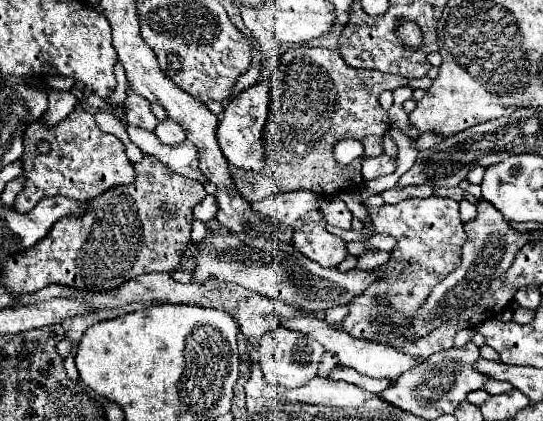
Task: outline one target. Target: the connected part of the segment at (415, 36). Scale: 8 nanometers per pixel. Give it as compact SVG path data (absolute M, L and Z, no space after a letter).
M399 23L396 27L396 34L399 35L399 39L401 39L409 49L419 47L421 41L423 41L421 29L419 29L415 23Z

